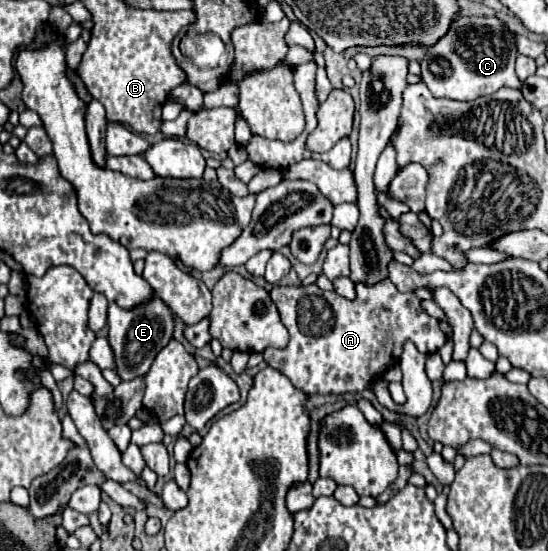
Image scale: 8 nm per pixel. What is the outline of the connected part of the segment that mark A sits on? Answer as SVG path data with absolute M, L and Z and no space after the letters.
M391 280L375 284L373 288L365 288L363 284L357 284L355 302L339 296L337 292L325 292L315 284L313 286L273 286L269 294L275 306L279 308L281 322L287 326L291 340L289 346L283 350L267 348L263 352L263 358L267 366L285 374L291 380L291 384L305 394L361 392L363 388L367 388L371 378L381 376L393 362L397 362L397 356L401 354L401 344L405 340L411 340L421 354L437 352L445 344L445 336L439 330L439 322L423 312L419 298L413 292L397 292Z

